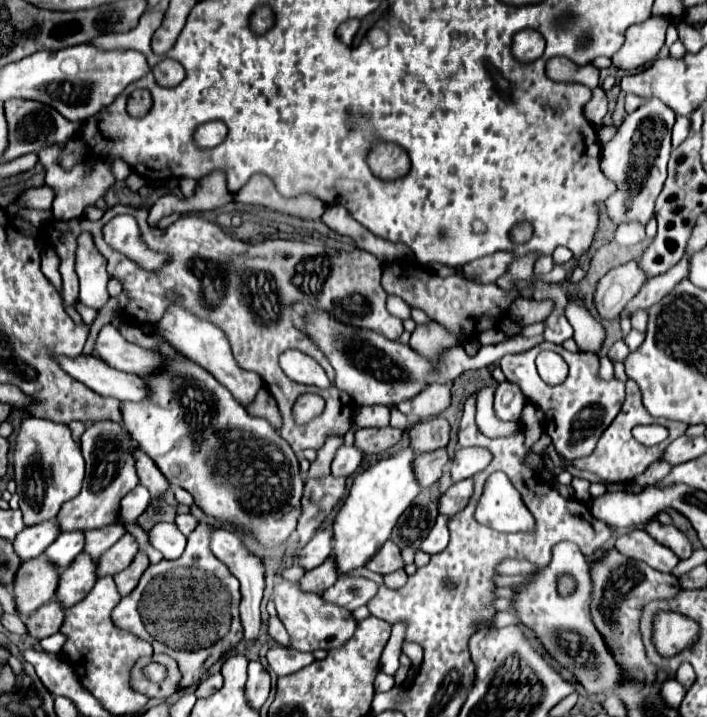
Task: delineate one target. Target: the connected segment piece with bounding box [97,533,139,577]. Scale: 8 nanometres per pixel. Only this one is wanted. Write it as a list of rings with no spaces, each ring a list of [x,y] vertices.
[[[125,533],[111,549],[105,551],[105,555],[97,561],[97,577],[99,575],[117,575],[123,571],[133,557],[137,555],[137,541],[133,535]]]

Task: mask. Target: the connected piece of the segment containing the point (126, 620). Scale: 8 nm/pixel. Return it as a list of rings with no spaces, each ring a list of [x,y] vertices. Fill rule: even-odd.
[[[201,519],[199,527],[187,537],[183,555],[175,561],[163,559],[157,565],[149,565],[135,591],[123,597],[113,609],[117,627],[150,641],[155,654],[167,653],[177,661],[181,671],[179,689],[197,685],[211,665],[215,665],[227,651],[235,649],[243,639],[239,617],[240,583],[211,553],[211,527],[215,525]],[[199,569],[215,575],[217,581],[203,579],[205,573],[199,573]]]

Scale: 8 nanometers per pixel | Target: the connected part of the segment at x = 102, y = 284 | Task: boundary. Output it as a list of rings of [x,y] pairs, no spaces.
[[[81,233],[79,247],[75,251],[75,271],[81,283],[79,301],[87,307],[99,310],[110,298],[107,293],[109,275],[105,271],[107,259],[99,255],[91,233]]]

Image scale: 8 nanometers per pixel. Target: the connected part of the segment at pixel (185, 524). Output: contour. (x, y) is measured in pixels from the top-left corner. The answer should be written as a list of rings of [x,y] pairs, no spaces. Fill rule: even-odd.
[[[187,513],[187,515],[177,515],[175,523],[177,523],[177,527],[179,527],[179,531],[181,531],[183,535],[189,535],[189,533],[197,527],[197,519],[195,519],[191,513]]]

